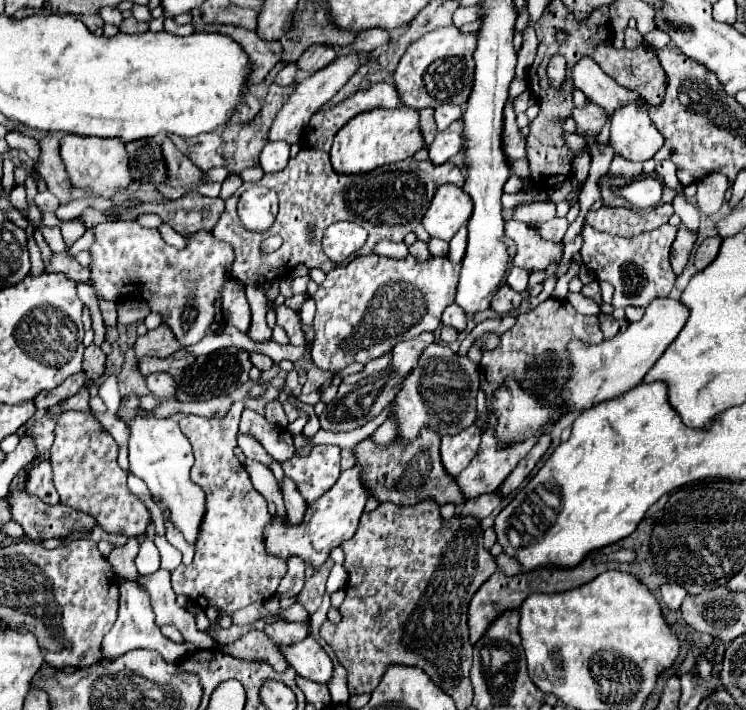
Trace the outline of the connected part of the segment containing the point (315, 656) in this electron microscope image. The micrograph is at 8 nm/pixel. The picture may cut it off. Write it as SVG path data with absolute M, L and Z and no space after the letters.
M308 634L298 644L292 644L292 646L286 646L286 648L280 646L280 650L286 656L286 662L290 666L294 666L294 670L302 678L322 682L322 684L330 682L332 672L334 672L332 660L312 634Z

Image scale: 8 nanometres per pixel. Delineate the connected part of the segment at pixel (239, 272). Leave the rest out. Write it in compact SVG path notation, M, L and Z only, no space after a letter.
M302 148L296 158L290 158L288 166L280 172L264 174L262 186L270 186L276 190L280 198L280 212L274 226L264 232L264 236L282 236L282 246L278 252L264 256L260 252L262 234L248 232L238 216L236 216L236 200L242 190L234 192L226 200L226 210L220 216L218 224L212 230L212 236L228 242L234 248L234 264L232 276L242 280L244 284L250 282L270 282L274 278L286 276L296 264L306 264L308 268L320 268L330 272L334 268L332 260L322 252L322 232L326 226L338 220L358 220L360 226L368 232L368 242L362 248L362 254L372 254L374 246L380 240L402 242L408 232L414 232L416 218L422 218L430 206L430 200L440 184L456 184L464 186L466 178L462 176L460 168L452 162L434 164L434 162L418 162L412 156L394 164L386 164L376 168L374 172L358 174L358 176L338 176L330 164L330 156L318 148Z

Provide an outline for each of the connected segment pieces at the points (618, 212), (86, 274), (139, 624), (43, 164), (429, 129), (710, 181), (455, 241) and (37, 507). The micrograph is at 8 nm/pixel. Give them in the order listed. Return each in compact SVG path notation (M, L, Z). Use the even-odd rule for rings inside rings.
M660 204L648 214L636 214L628 208L600 208L596 212L588 212L586 222L602 232L616 236L634 236L666 224L672 214L672 204Z
M66 252L64 254L54 254L50 264L46 266L48 272L64 272L68 278L76 280L76 282L84 282L88 286L92 286L92 280L90 280L90 270L80 266L74 258L70 258Z
M124 580L120 584L120 612L118 612L118 620L112 626L112 630L106 634L104 642L102 642L102 650L104 650L104 658L114 658L120 654L126 654L134 648L148 648L148 650L156 650L166 662L178 662L182 656L190 654L196 650L196 646L184 642L184 644L176 644L170 638L166 638L160 628L154 622L154 612L150 606L150 596L146 592L146 588L136 580Z
M48 136L40 140L40 162L36 166L36 170L40 172L40 176L46 180L48 190L60 200L60 204L68 204L70 202L70 194L72 194L72 182L70 176L64 168L64 162L60 158L60 150L58 150L58 138L56 136Z
M422 108L418 110L420 114L420 132L422 132L422 138L424 138L424 144L432 144L434 142L434 136L436 136L436 124L434 124L434 110L430 108Z
M714 172L702 180L698 180L698 192L696 192L696 200L698 200L698 208L704 214L716 214L722 204L724 204L724 194L728 190L728 178Z
M462 226L462 228L458 230L458 234L450 240L450 252L448 252L450 262L460 262L460 260L462 260L464 250L466 250L466 236L468 236L466 226Z
M10 492L10 508L12 520L24 528L24 534L32 542L62 538L70 532L90 532L96 526L92 516L74 512L62 504L44 504L28 492Z

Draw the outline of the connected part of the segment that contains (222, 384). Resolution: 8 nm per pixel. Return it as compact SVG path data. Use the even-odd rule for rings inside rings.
M184 348L174 352L168 358L140 358L138 370L142 376L148 376L150 372L168 372L176 384L178 384L178 400L186 402L196 402L196 400L212 400L214 396L228 396L234 390L240 388L242 384L248 382L248 372L252 368L250 354L242 348L222 348L214 354L208 356L192 356ZM202 388L202 390L200 390Z

